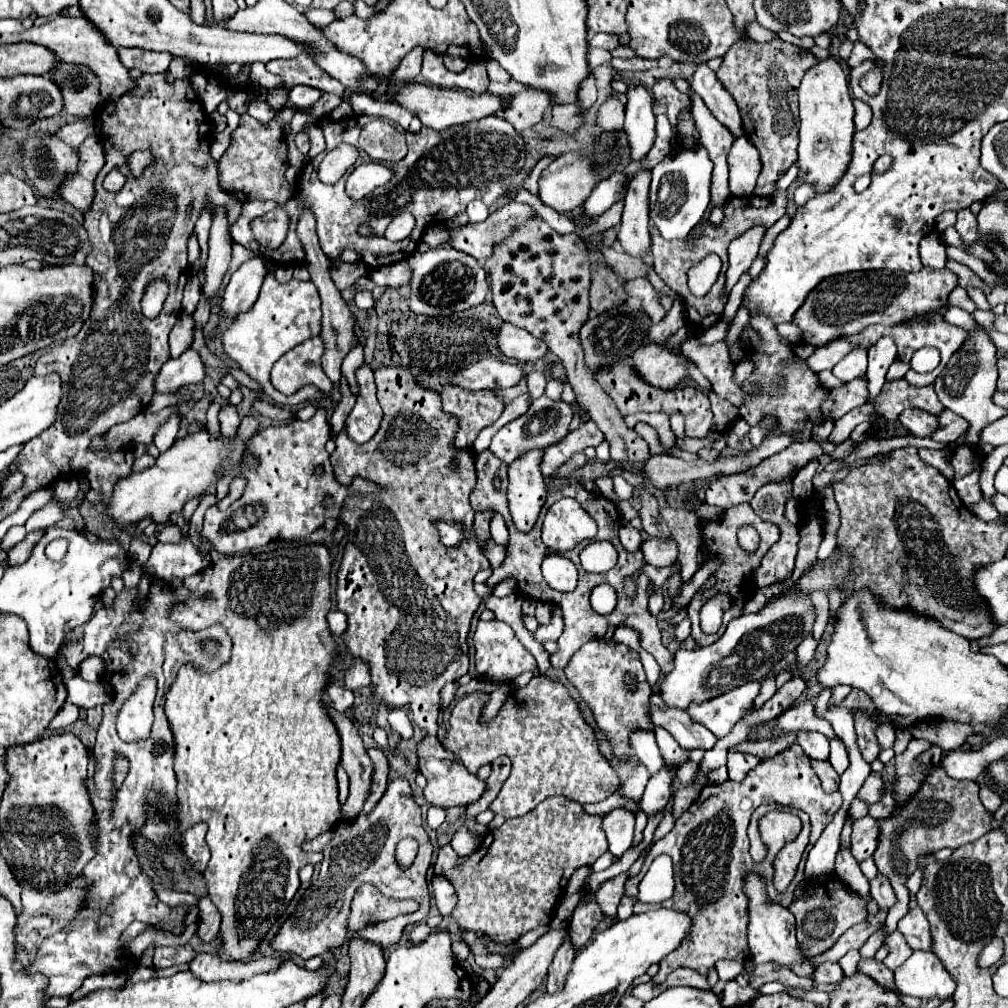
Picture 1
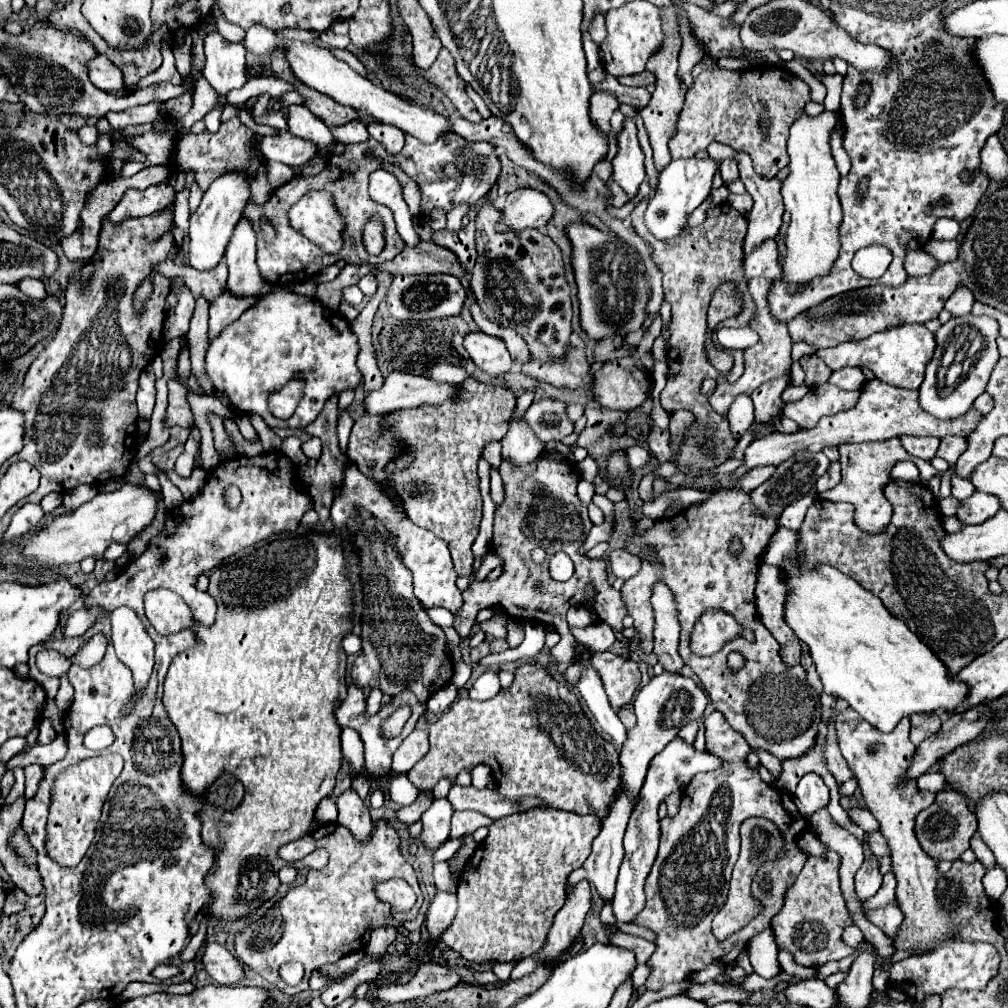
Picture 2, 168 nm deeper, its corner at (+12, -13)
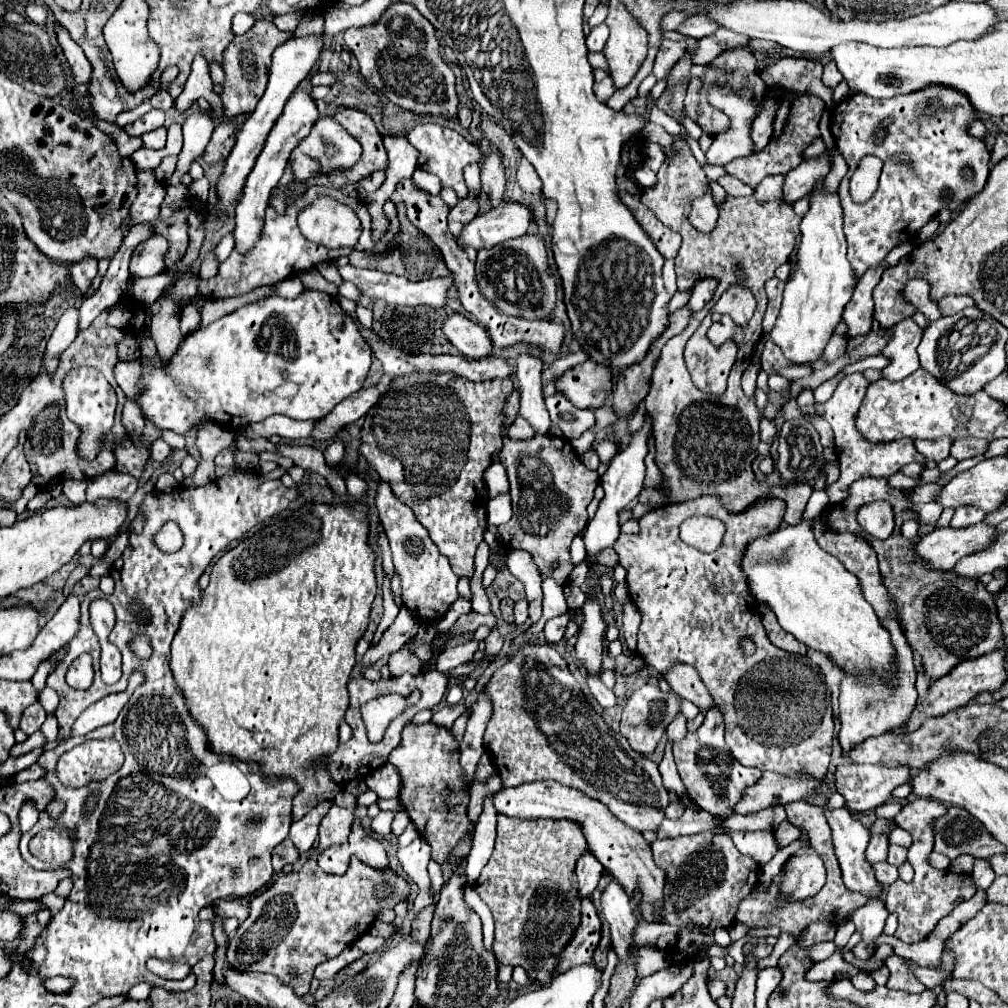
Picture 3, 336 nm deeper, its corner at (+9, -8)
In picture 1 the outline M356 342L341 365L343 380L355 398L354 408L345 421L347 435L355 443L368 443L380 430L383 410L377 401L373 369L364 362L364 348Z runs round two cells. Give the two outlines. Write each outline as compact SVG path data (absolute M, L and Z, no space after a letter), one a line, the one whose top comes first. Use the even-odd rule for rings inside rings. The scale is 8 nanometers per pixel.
M356 342L354 348L348 352L341 365L342 379L347 382L349 394L353 395L353 398L357 398L360 390L358 380L356 380L356 372L360 370L362 364L365 364L364 348L360 344Z
M362 364L360 370L356 372L356 380L360 387L359 395L355 398L354 408L350 410L345 421L345 430L347 435L355 443L363 444L368 443L373 439L380 430L381 421L383 418L383 410L377 401L377 392L375 390L375 379L373 369L366 364Z

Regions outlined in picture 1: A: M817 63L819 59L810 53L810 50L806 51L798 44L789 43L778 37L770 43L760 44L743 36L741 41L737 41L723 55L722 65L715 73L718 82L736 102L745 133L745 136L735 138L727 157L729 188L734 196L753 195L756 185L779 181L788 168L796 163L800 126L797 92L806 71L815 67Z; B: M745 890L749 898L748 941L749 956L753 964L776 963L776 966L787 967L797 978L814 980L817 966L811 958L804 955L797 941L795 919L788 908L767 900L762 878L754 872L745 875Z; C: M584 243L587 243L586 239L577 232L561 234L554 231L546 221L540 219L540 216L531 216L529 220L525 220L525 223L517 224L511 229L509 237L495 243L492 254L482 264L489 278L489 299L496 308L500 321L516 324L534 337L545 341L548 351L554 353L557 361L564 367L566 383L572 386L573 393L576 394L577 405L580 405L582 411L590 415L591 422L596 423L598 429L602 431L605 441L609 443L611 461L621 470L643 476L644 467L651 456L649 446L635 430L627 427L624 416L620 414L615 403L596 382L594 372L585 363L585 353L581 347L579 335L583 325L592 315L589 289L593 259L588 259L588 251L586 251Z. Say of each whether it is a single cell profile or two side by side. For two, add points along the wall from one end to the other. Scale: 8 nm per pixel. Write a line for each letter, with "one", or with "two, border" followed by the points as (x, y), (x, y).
A: two, border (744, 136), (752, 143), (759, 154), (761, 167), (756, 179), (757, 184)
B: one
C: one

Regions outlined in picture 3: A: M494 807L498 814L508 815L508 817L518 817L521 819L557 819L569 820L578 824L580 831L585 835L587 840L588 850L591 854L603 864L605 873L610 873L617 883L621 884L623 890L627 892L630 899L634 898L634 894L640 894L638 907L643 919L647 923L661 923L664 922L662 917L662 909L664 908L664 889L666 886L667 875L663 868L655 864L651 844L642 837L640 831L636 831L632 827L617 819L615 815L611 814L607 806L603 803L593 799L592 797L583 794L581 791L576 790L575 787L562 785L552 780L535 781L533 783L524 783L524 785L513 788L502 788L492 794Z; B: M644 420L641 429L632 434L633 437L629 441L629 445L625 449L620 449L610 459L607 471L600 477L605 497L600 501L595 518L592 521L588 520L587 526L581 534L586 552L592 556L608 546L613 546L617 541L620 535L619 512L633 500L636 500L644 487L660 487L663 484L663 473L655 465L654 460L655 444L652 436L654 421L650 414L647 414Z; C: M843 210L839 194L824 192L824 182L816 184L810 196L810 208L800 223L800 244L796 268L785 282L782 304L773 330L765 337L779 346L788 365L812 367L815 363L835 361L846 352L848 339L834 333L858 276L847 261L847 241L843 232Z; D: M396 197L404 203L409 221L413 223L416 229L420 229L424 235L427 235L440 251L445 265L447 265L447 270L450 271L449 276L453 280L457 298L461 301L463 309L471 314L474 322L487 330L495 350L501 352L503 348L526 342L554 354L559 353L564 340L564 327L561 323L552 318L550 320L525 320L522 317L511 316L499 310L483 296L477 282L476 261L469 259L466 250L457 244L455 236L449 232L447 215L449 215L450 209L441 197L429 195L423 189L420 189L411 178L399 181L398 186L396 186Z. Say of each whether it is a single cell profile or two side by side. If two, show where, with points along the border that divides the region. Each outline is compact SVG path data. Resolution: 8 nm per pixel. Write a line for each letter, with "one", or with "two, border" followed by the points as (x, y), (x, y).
A: one
B: two, border (651, 436), (648, 438), (648, 451), (643, 459), (645, 466), (644, 486)
C: two, border (834, 333), (828, 339), (822, 351), (822, 360)
D: one

